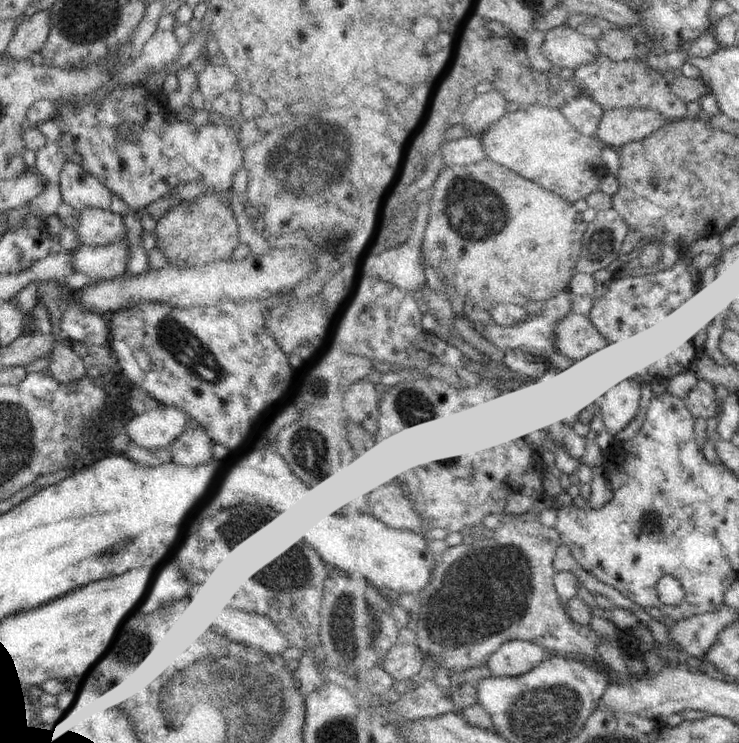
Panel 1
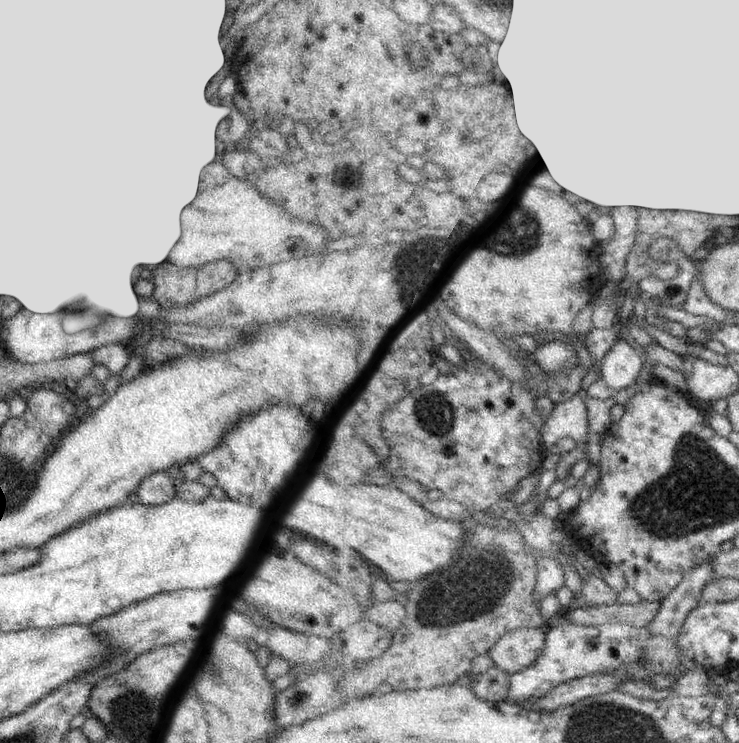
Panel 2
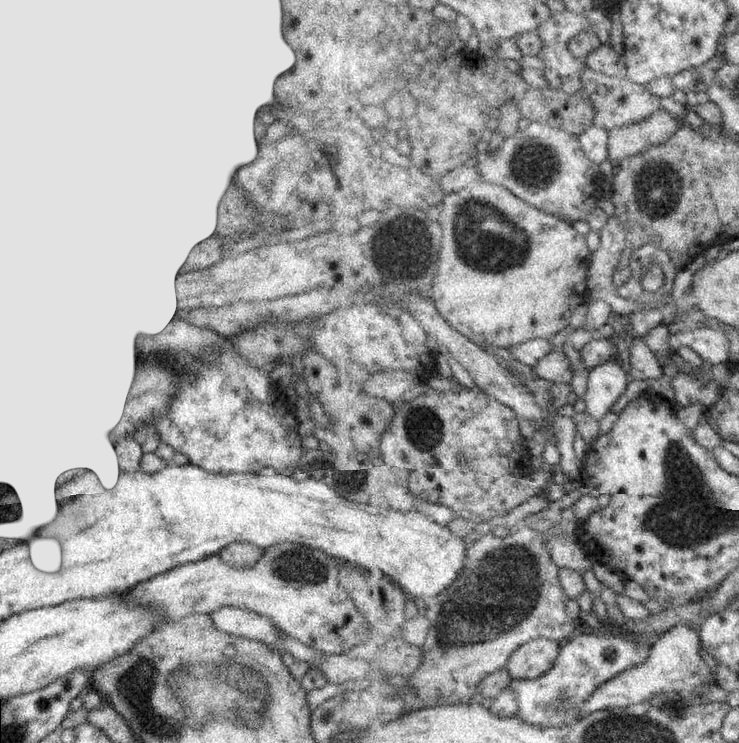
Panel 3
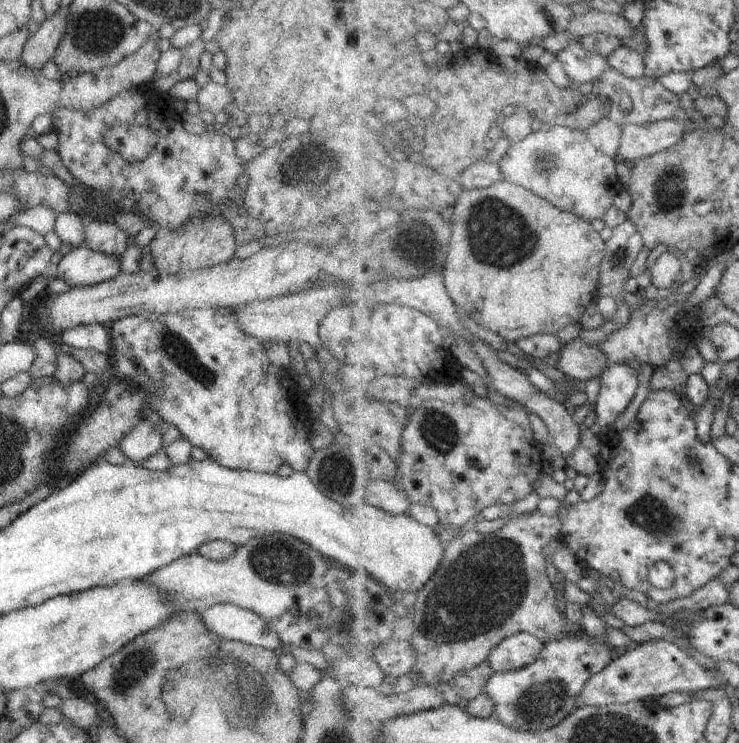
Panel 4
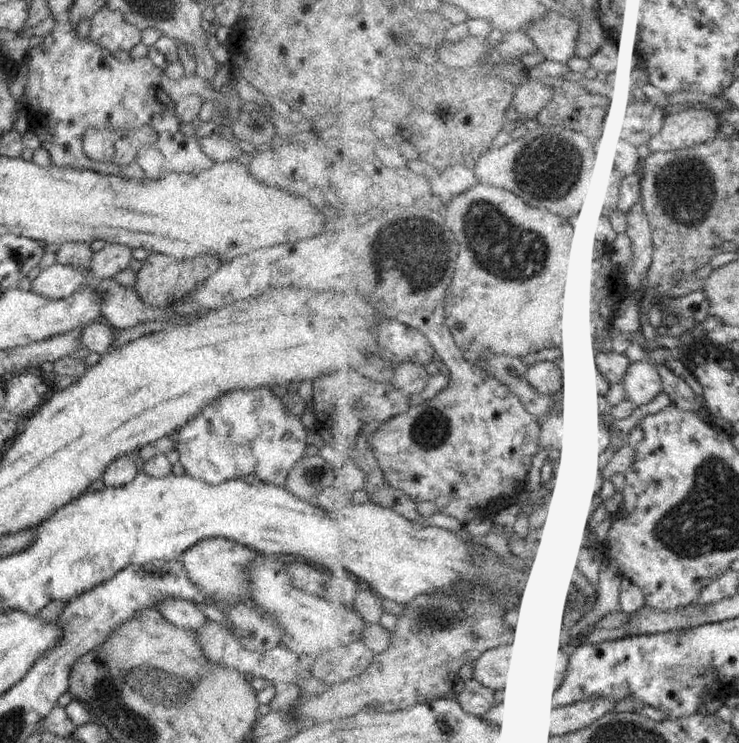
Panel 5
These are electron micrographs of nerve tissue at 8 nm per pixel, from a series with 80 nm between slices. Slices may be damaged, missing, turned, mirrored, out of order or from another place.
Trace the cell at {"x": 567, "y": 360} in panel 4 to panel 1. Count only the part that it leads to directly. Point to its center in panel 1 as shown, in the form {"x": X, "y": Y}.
{"x": 577, "y": 339}

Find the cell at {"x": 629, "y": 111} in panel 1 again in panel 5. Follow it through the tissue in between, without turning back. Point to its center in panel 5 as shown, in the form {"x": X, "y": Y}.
{"x": 681, "y": 131}

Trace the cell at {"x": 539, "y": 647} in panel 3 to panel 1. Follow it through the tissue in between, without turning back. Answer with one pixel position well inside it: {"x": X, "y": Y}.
{"x": 519, "y": 657}

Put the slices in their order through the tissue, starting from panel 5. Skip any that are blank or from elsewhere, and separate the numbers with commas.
5, 2, 3, 4, 1

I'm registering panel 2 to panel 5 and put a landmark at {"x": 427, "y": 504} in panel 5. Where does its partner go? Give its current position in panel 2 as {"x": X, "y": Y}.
{"x": 440, "y": 491}

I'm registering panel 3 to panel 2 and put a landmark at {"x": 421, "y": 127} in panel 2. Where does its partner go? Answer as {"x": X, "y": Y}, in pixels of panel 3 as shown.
{"x": 393, "y": 106}

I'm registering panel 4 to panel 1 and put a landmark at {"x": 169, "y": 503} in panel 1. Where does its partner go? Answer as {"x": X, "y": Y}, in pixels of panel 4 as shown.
{"x": 158, "y": 504}

